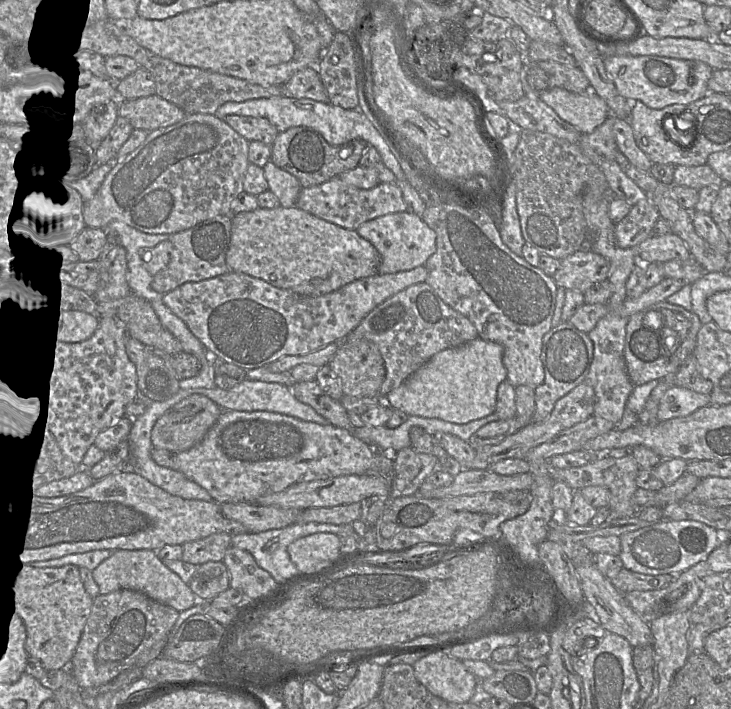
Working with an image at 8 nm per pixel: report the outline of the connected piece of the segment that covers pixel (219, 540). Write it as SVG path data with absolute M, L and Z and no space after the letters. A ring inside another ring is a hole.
M215 533L199 540L186 542L182 545L182 560L194 565L223 561L225 552L231 545L231 537L227 533Z

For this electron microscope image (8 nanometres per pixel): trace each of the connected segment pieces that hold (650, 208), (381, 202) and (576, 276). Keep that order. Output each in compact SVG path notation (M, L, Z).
M643 199L615 226L615 243L621 248L632 248L649 238L660 214L650 199Z
M339 177L320 185L301 188L295 205L320 219L348 230L356 230L369 220L408 209L402 190L395 183L379 183L371 189L361 189L344 183Z
M578 250L560 260L553 276L558 287L584 293L595 283L608 279L609 260L593 251Z

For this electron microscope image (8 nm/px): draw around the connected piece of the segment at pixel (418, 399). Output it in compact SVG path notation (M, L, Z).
M480 337L461 346L442 350L436 353L434 356L432 356L424 365L422 365L416 372L414 372L409 378L407 378L399 387L390 391L384 397L384 403L387 404L392 409L398 409L403 411L408 416L437 418L456 424L466 424L471 421L484 418L495 412L498 386L501 382L507 380L507 370L503 364L503 353L504 348L501 344L493 341L484 340Z

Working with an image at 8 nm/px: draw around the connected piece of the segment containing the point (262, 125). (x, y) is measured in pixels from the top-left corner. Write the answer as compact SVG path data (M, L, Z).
M227 115L223 120L249 142L260 141L271 146L280 133L266 118Z

